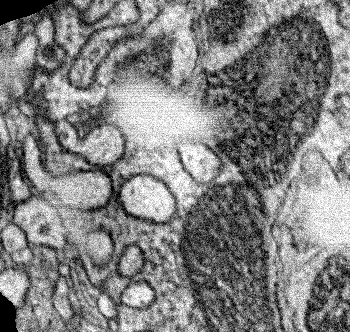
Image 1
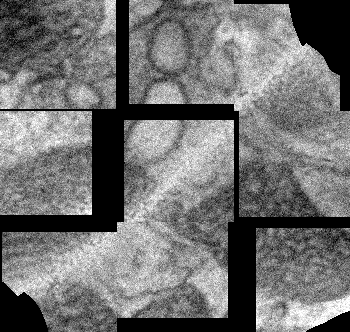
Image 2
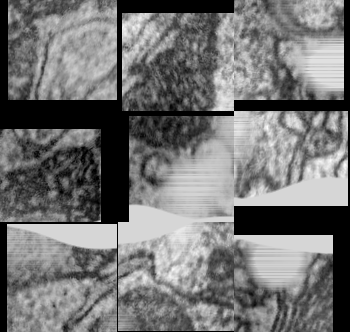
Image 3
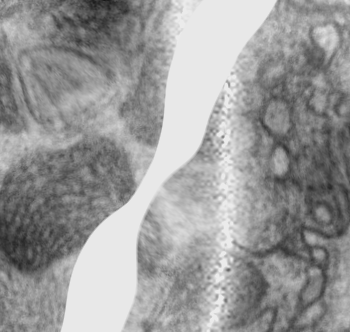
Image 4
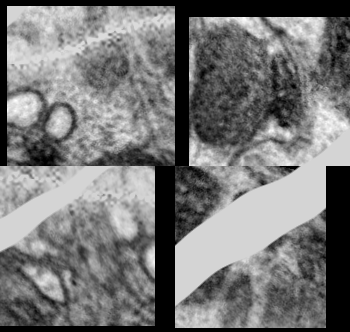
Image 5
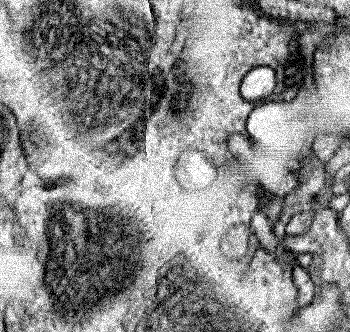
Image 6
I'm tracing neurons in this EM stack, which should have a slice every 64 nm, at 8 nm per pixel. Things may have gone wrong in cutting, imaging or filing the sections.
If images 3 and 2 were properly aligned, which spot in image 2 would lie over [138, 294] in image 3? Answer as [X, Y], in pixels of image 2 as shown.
[277, 120]

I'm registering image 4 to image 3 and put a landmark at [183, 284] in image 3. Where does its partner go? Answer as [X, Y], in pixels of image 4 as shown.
[254, 243]

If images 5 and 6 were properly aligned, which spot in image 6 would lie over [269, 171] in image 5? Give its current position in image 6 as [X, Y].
[7, 182]

